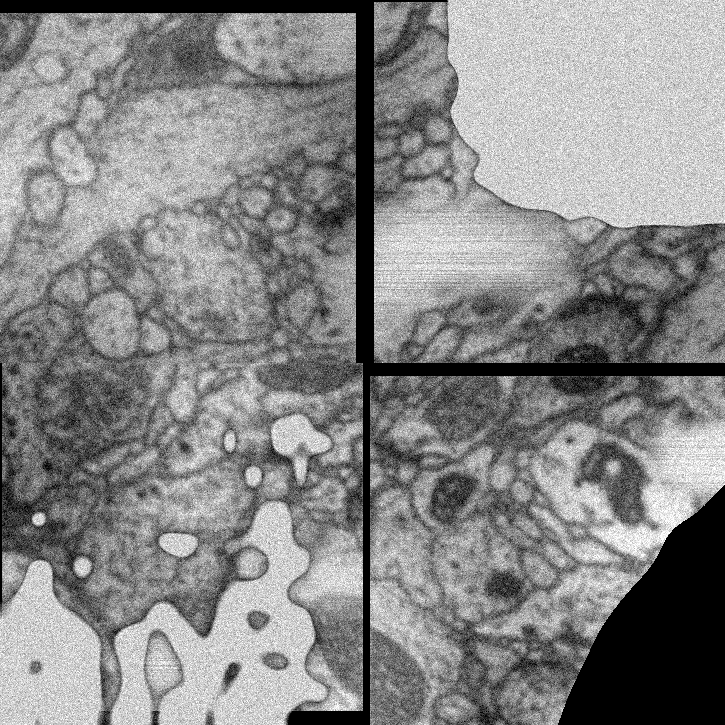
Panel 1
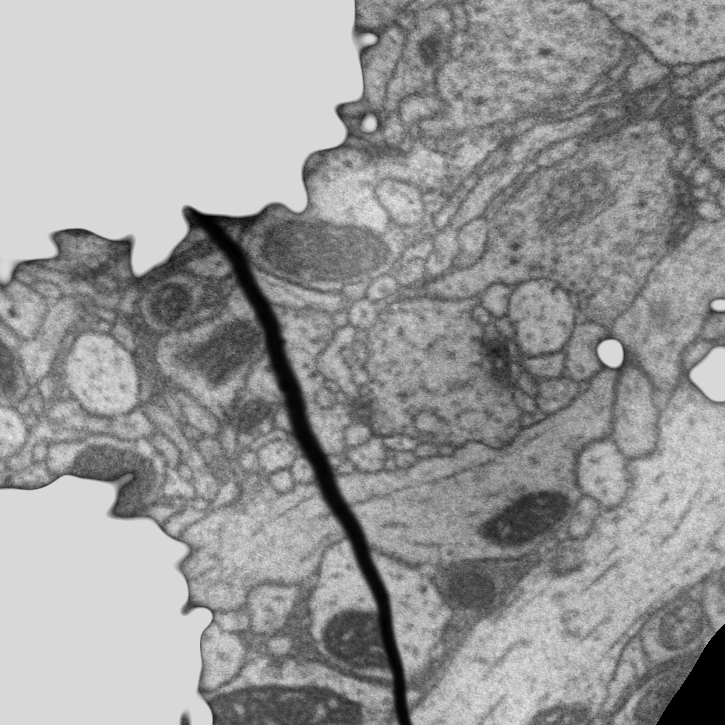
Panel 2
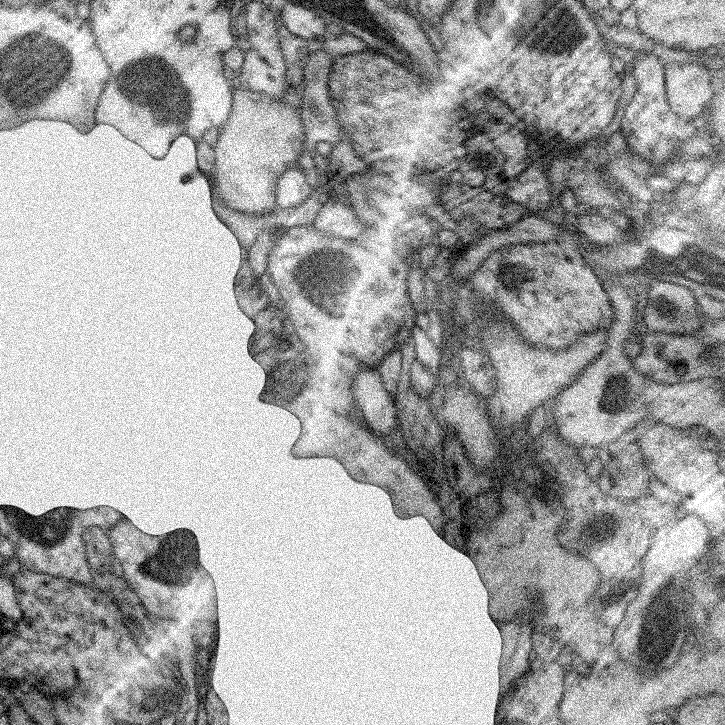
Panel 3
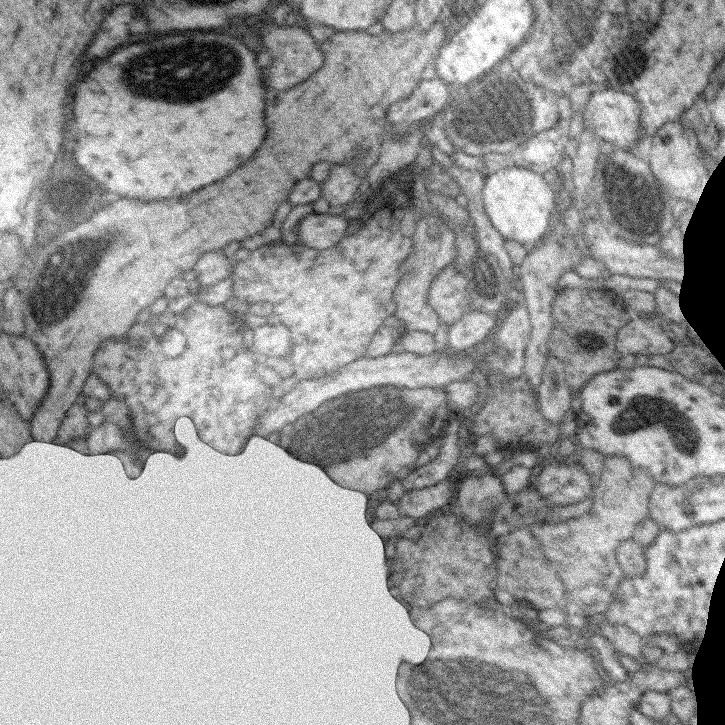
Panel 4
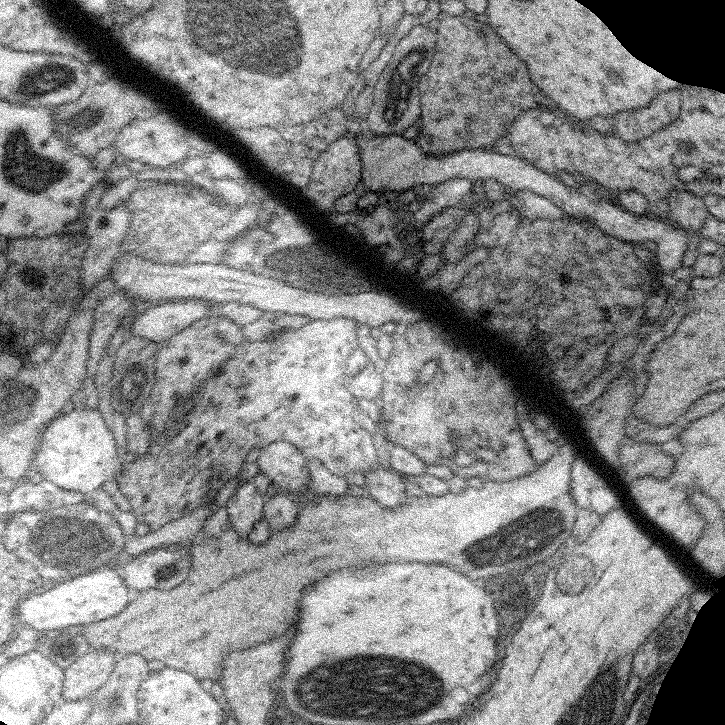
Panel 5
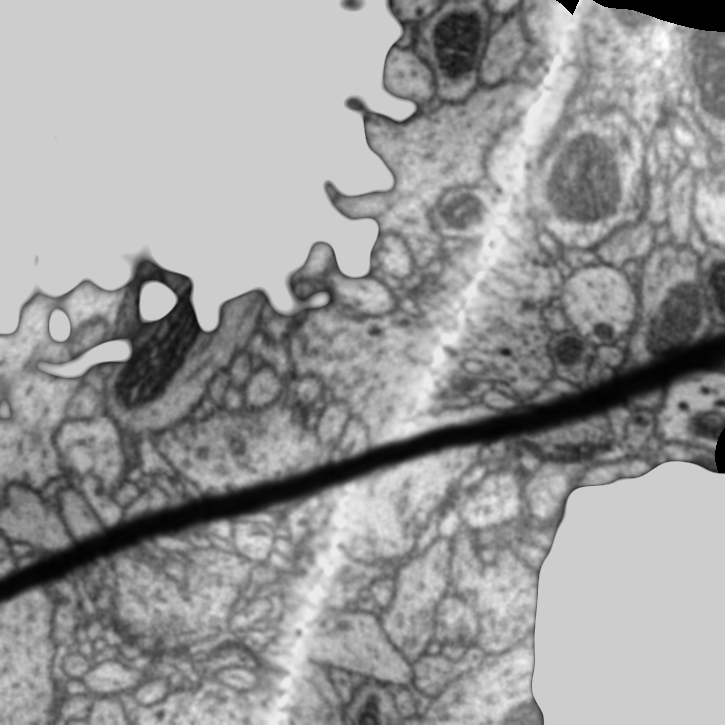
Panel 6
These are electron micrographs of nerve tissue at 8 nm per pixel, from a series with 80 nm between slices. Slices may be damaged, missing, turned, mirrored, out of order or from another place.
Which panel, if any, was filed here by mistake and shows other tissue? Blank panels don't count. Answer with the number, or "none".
3

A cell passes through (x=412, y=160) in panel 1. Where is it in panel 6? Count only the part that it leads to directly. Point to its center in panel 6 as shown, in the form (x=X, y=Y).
(x=395, y=258)

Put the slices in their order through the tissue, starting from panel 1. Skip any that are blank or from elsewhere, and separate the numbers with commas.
1, 2, 4, 5, 6

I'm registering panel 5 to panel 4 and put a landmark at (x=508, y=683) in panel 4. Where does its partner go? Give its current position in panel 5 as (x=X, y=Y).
(x=216, y=35)

